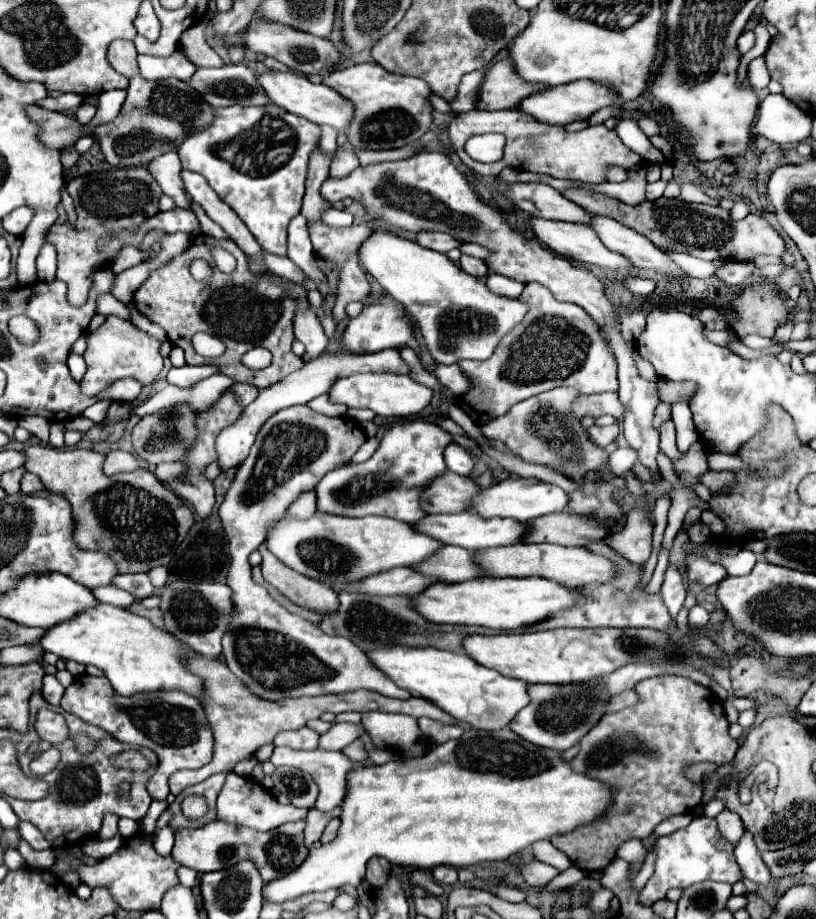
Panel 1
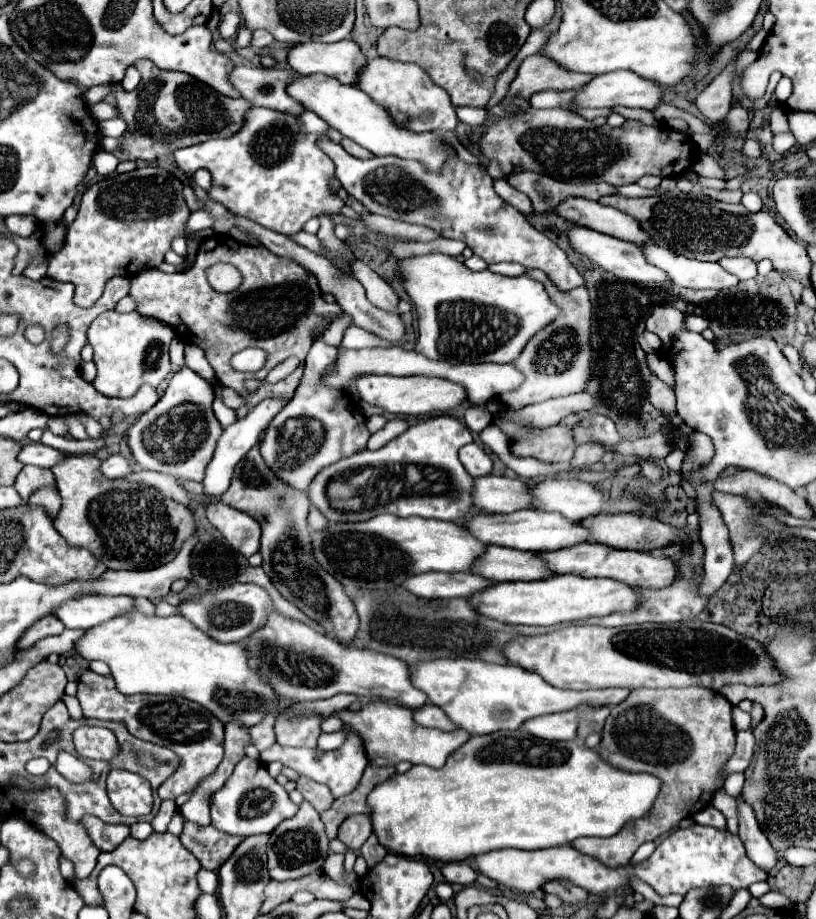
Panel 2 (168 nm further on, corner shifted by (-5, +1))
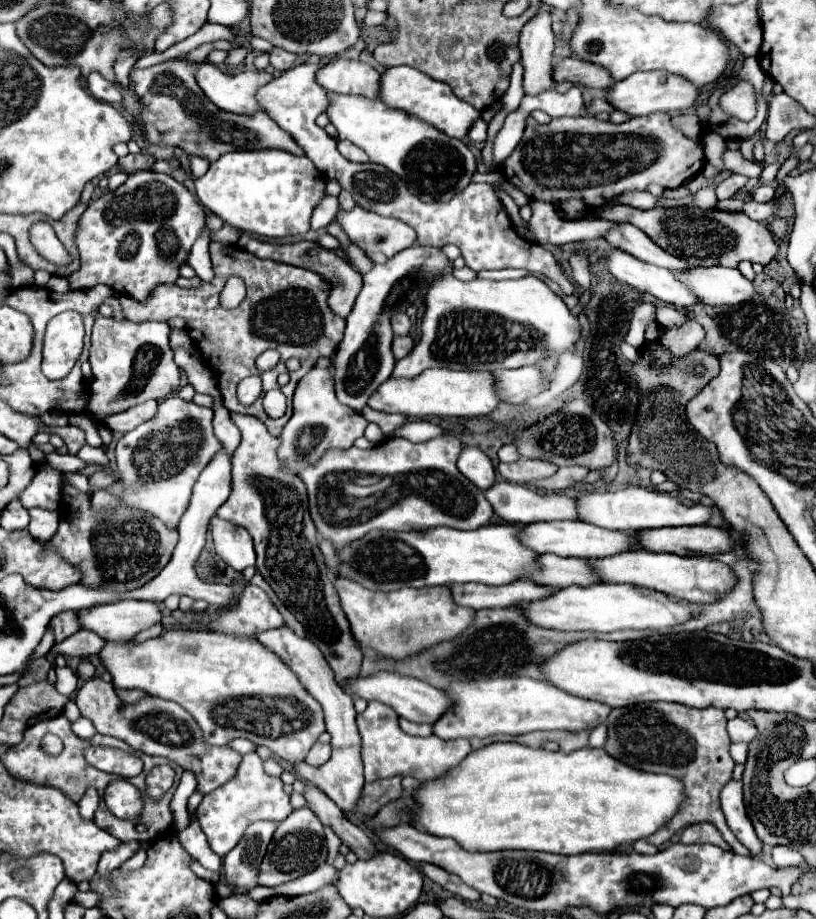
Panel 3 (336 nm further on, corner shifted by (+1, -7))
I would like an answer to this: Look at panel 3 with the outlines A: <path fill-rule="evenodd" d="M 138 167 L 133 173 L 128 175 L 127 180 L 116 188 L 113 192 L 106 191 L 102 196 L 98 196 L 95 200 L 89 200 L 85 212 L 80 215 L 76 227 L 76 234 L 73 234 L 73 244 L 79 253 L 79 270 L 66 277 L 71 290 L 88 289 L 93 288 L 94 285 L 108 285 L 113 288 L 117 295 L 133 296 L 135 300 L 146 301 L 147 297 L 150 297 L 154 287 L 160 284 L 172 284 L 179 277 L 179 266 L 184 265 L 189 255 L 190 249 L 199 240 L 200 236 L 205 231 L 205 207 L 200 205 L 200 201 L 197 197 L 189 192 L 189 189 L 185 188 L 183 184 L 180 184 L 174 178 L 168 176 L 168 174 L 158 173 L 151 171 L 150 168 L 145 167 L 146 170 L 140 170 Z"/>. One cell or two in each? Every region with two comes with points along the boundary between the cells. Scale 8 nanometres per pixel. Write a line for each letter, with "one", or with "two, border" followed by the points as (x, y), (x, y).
A: one

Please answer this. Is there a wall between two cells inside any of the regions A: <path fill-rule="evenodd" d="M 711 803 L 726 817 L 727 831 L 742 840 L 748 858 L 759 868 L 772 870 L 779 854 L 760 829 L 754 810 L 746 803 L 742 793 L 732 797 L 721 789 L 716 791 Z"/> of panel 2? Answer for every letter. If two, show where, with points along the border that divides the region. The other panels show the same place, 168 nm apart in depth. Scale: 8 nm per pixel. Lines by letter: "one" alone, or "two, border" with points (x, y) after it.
A: two, border (735, 797), (737, 816), (737, 835)

